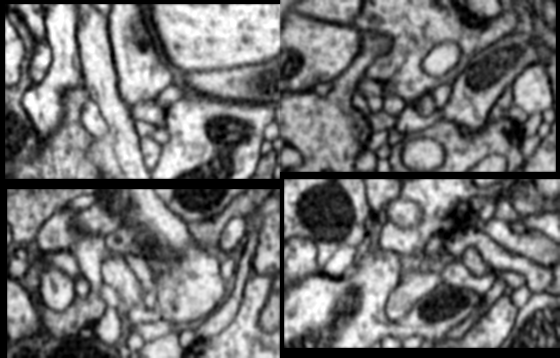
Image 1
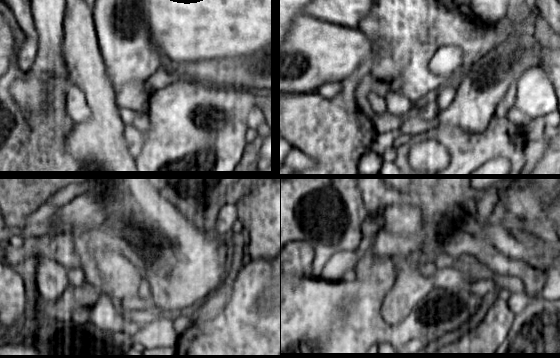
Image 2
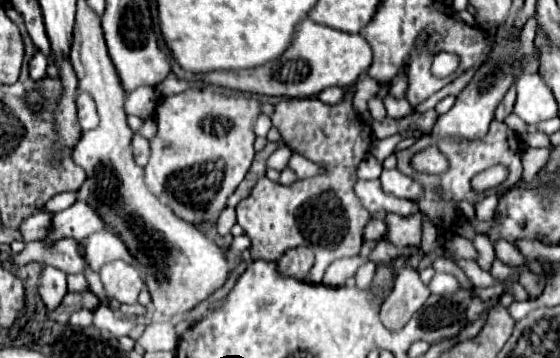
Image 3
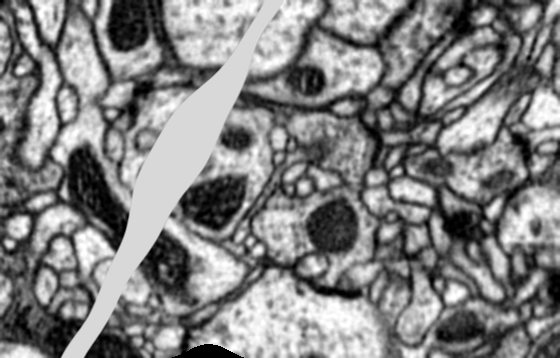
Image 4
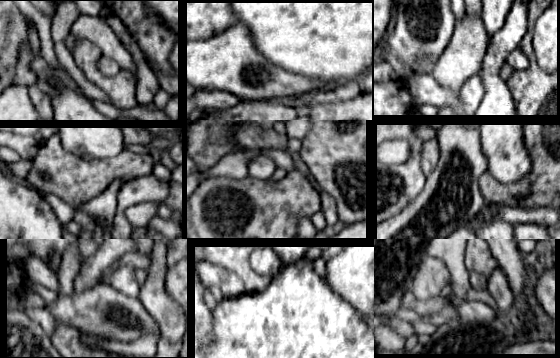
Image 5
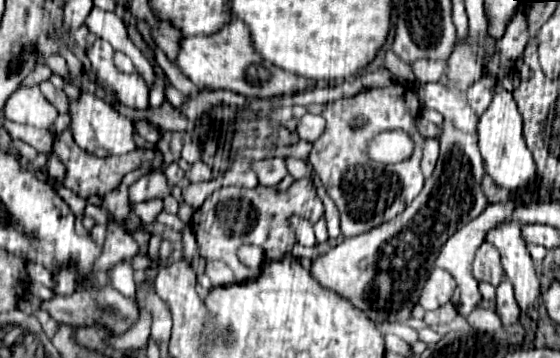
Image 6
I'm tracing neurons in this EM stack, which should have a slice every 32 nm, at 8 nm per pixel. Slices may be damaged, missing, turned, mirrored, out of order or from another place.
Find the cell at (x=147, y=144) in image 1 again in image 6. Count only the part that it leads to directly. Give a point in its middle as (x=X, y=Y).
(x=429, y=147)

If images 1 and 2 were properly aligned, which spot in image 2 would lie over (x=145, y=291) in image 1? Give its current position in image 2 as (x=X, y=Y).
(x=139, y=277)

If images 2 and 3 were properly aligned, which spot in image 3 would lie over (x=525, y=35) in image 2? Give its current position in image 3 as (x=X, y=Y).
(x=525, y=40)

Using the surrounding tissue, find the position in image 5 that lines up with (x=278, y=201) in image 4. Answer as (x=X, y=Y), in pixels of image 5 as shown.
(x=292, y=182)

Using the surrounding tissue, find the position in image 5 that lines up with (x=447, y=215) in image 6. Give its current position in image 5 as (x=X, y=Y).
(x=447, y=214)

